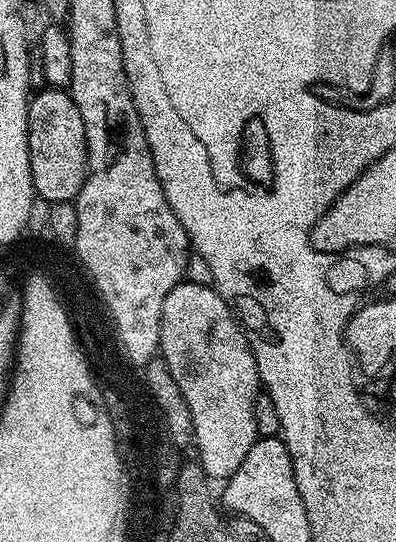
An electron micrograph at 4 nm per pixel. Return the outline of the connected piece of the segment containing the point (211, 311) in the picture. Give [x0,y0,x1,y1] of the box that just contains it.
[159,282,262,481]

